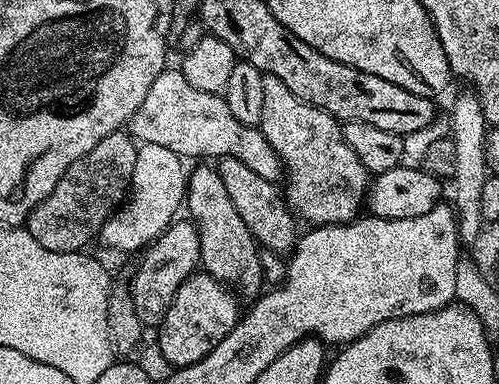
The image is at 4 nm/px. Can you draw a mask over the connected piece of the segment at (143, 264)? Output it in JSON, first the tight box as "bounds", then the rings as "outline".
{"bounds":[129,222,202,329],"outline":[[[185,222],[171,223],[162,236],[145,248],[141,256],[143,259],[139,261],[138,268],[134,271],[134,280],[129,280],[131,295],[135,299],[136,314],[143,328],[154,329],[164,321],[164,313],[168,305],[172,305],[172,297],[176,297],[176,289],[189,275],[199,270],[202,258],[198,228],[193,222]]]}

